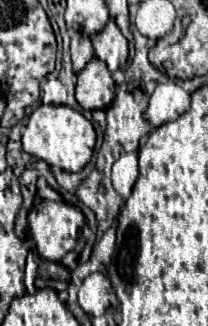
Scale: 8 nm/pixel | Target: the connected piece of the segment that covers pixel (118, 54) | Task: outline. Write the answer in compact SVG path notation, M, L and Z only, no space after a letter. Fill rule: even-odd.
M108 21L108 25L92 37L92 45L96 57L102 59L112 73L116 69L124 69L128 59L128 41L120 33L120 29L116 29L114 21Z

